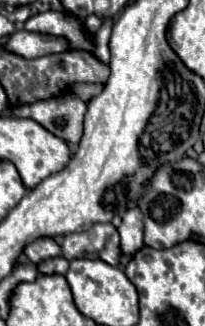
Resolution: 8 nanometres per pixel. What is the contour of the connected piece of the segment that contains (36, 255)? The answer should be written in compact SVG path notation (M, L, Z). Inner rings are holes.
M37 238L33 242L29 242L23 250L27 254L27 258L35 264L39 264L41 260L45 258L53 258L53 256L59 256L61 254L61 248L59 244L53 240L53 238Z

